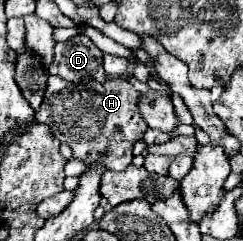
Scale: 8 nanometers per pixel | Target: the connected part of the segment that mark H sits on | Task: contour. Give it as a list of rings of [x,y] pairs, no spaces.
[[[50,77],[44,101],[42,101],[40,109],[36,111],[36,121],[48,125],[56,139],[70,145],[74,151],[74,157],[82,159],[86,163],[86,167],[90,163],[94,163],[94,159],[100,159],[100,153],[106,151],[106,159],[102,159],[106,163],[106,167],[114,169],[114,171],[124,171],[132,163],[134,143],[138,139],[142,139],[144,133],[148,131],[148,125],[140,115],[138,103],[140,103],[140,93],[134,89],[134,85],[126,77],[108,79],[108,83],[80,83],[80,85],[68,83],[62,77]]]

